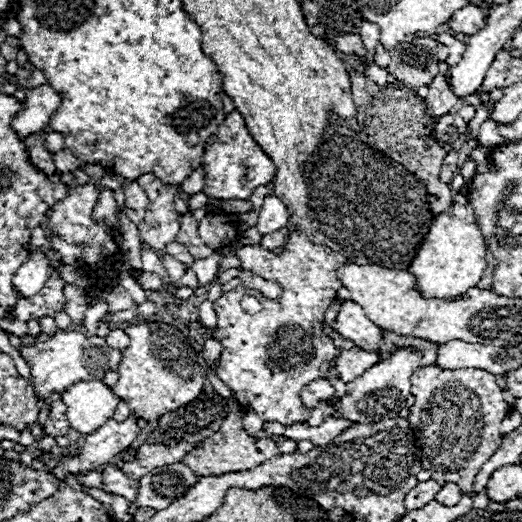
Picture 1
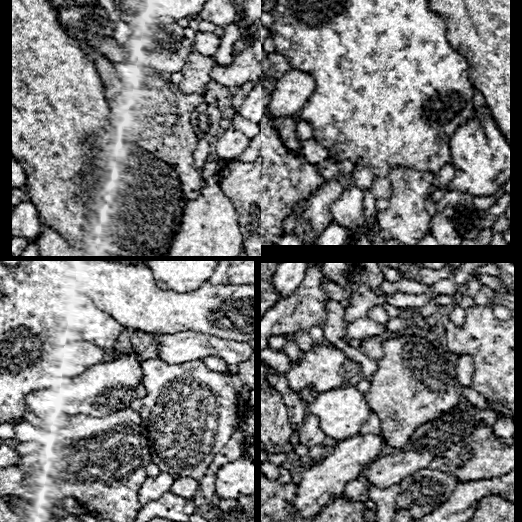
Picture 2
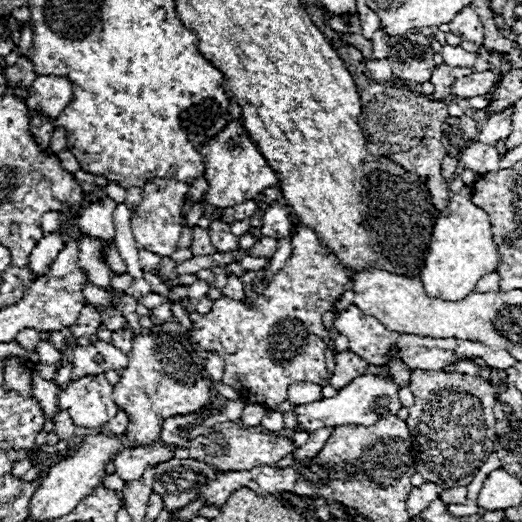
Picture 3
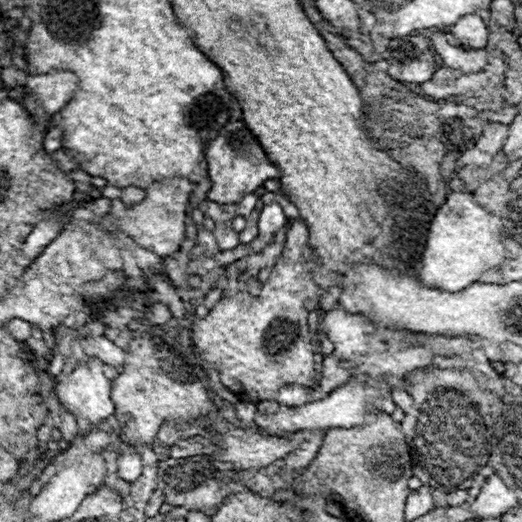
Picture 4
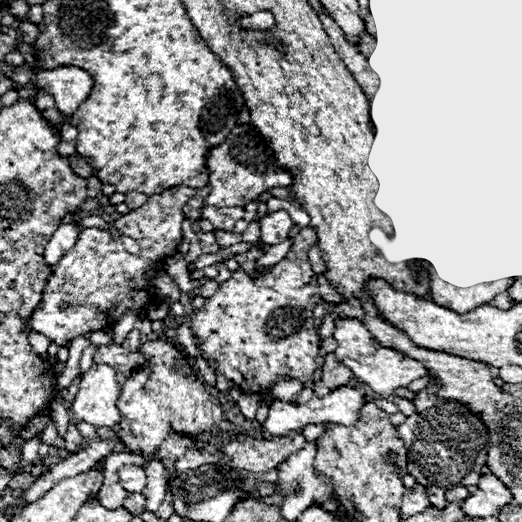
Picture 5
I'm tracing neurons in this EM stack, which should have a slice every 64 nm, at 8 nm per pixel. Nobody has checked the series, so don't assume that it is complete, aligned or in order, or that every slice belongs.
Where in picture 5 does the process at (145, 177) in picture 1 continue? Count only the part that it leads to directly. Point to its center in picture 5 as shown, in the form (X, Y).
(93, 286)

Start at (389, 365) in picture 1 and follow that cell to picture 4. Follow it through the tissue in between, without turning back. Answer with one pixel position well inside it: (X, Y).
(344, 409)

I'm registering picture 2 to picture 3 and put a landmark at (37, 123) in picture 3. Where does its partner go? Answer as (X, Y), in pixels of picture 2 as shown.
(284, 114)

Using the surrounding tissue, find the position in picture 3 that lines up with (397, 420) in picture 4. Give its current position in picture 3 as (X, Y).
(401, 420)

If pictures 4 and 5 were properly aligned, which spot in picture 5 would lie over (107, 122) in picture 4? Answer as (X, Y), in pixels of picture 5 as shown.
(117, 124)

